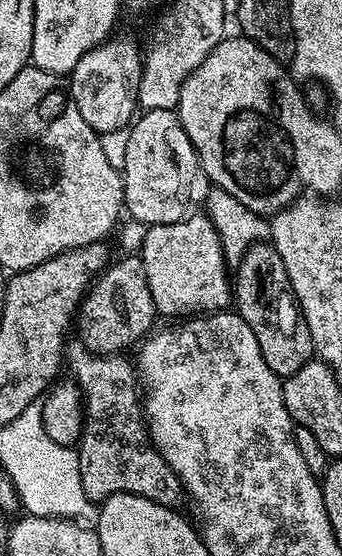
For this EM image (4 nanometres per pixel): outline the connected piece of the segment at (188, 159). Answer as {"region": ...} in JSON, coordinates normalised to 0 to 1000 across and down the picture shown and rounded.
{"region":[[[482,194],[433,196],[415,201],[380,227],[371,246],[365,293],[354,306],[363,329],[363,374],[374,388],[380,383],[395,396],[430,408],[529,399],[535,392],[561,388],[608,354],[605,320],[591,308],[579,275],[547,246],[515,201]]]}

